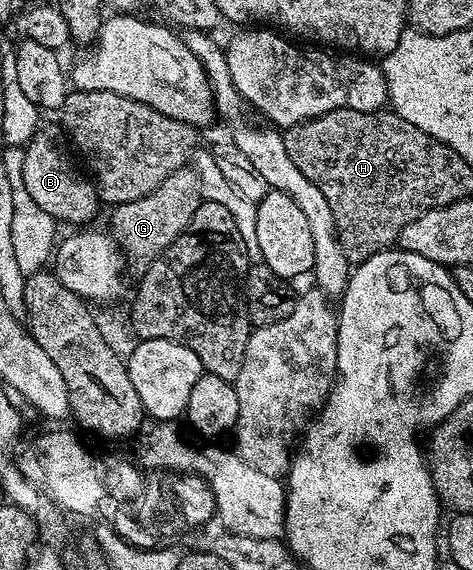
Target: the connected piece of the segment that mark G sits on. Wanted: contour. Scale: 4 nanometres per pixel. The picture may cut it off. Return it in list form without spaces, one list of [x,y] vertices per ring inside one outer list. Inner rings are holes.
[[[185,166],[174,173],[168,175],[164,182],[156,186],[156,190],[152,190],[150,194],[137,198],[134,202],[124,202],[117,205],[113,209],[114,217],[111,218],[110,224],[112,235],[124,257],[125,263],[135,268],[138,274],[145,272],[146,267],[158,257],[168,246],[172,246],[172,242],[176,242],[176,238],[180,238],[180,234],[192,222],[192,218],[196,214],[196,210],[202,205],[202,183],[197,172],[193,167]]]

